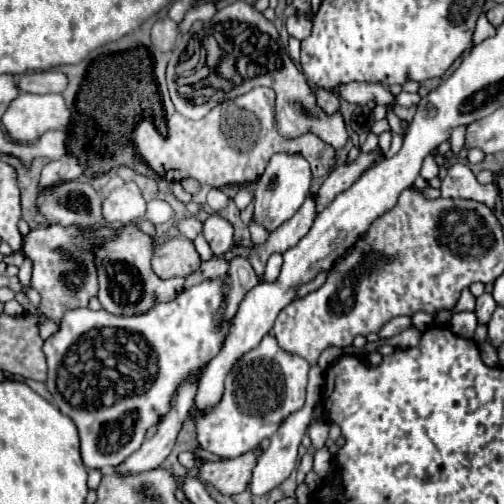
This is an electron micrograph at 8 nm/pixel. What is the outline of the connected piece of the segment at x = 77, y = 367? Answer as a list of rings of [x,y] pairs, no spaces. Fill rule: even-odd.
[[[218,278],[218,280],[206,280],[202,284],[196,284],[190,290],[180,292],[172,302],[156,304],[144,316],[112,316],[106,310],[94,312],[90,308],[78,308],[78,310],[72,310],[72,312],[64,314],[64,318],[60,320],[60,330],[52,338],[48,338],[44,342],[44,354],[46,354],[46,360],[48,360],[46,388],[52,394],[56,406],[60,408],[60,412],[66,414],[66,416],[70,416],[74,420],[74,424],[78,426],[78,432],[80,432],[80,452],[82,452],[82,462],[84,462],[86,468],[90,468],[90,470],[108,470],[108,468],[120,466],[132,452],[136,452],[142,446],[146,430],[150,426],[158,424],[158,420],[166,414],[166,410],[170,410],[170,396],[178,388],[178,384],[184,382],[184,380],[188,380],[190,374],[194,374],[196,370],[204,368],[218,354],[218,350],[222,348],[222,342],[224,342],[226,334],[228,334],[228,324],[226,322],[224,324],[216,324],[216,312],[218,312],[220,302],[222,302],[222,278]],[[106,398],[118,398],[118,400],[110,406],[110,402],[106,402]]]

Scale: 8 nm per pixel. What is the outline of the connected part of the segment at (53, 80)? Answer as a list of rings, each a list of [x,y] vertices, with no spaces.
[[[30,72],[16,78],[16,86],[20,92],[30,94],[48,94],[48,92],[64,92],[68,78],[62,72]]]

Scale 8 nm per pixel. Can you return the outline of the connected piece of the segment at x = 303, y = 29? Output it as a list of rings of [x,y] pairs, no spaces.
[[[294,14],[286,20],[286,28],[288,28],[288,34],[298,38],[298,40],[304,40],[310,36],[312,32],[312,20],[306,18],[304,14]]]

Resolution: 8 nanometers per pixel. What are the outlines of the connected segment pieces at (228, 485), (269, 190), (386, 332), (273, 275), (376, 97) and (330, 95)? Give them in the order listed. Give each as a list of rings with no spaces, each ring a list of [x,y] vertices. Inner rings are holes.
[[[248,452],[242,454],[238,458],[226,460],[226,462],[204,462],[200,466],[200,478],[208,484],[212,484],[220,494],[224,496],[234,496],[246,490],[250,476],[252,476],[252,468],[256,464],[260,452]]]
[[[274,154],[266,166],[266,172],[256,182],[254,222],[264,226],[268,232],[272,232],[272,228],[278,228],[280,224],[284,224],[284,220],[290,220],[298,212],[300,204],[308,198],[310,182],[312,182],[312,174],[310,174],[310,166],[304,160],[304,156]]]
[[[398,316],[398,318],[392,318],[388,324],[384,324],[384,328],[378,332],[378,336],[380,336],[380,340],[386,340],[386,338],[392,338],[392,336],[400,334],[406,328],[410,328],[410,318],[408,316]]]
[[[272,254],[268,258],[268,264],[266,264],[266,272],[264,272],[264,280],[268,282],[274,282],[280,274],[280,268],[282,268],[282,256],[280,254]]]
[[[352,82],[348,86],[342,86],[338,90],[338,96],[354,102],[354,104],[368,104],[368,102],[376,102],[382,106],[394,106],[396,104],[396,96],[384,88],[382,84],[364,84],[364,82]]]
[[[312,88],[312,90],[314,90],[314,96],[316,96],[316,104],[324,114],[332,116],[332,114],[340,112],[340,98],[334,92],[328,92],[328,90],[322,90],[322,88]]]

